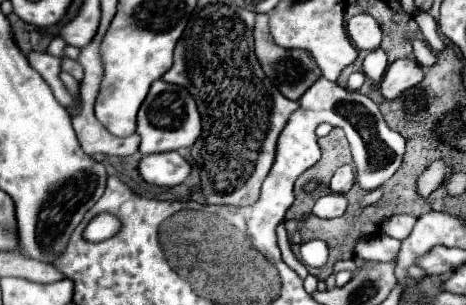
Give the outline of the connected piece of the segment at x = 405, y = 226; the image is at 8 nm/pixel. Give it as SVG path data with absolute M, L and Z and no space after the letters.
M396 215L385 220L382 224L382 231L400 241L404 240L411 233L416 218L409 215Z

